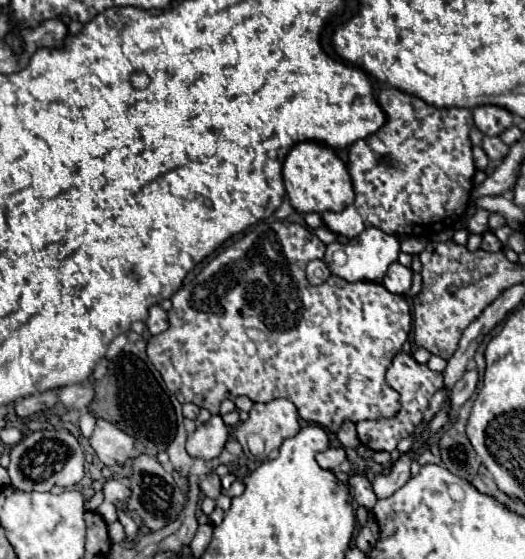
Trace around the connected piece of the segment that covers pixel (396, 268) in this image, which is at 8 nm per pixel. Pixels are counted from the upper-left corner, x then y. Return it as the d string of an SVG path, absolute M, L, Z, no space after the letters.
M392 263L388 267L388 273L382 281L382 285L390 291L390 293L408 293L410 285L412 285L412 269L410 267L404 267L400 263Z

